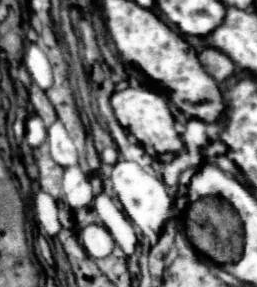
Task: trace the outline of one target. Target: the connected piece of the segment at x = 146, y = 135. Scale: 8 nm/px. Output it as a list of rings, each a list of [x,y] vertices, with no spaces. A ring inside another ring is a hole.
[[[129,78],[128,87],[124,91],[116,91],[110,99],[112,109],[116,113],[118,123],[134,135],[144,147],[152,147],[156,153],[176,153],[182,149],[182,139],[174,129],[174,117],[168,109],[168,99],[166,96],[148,91],[135,78]]]

